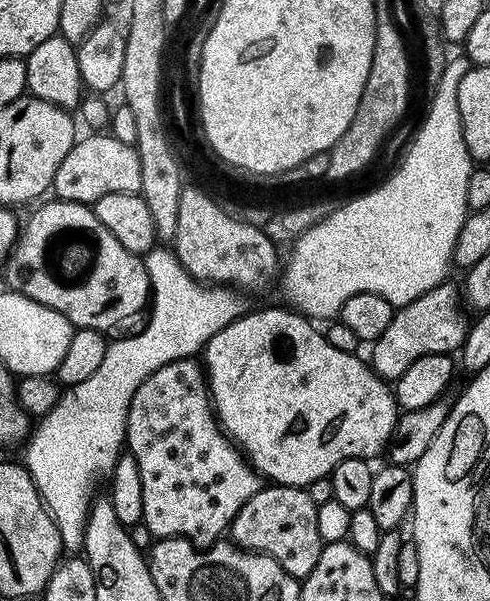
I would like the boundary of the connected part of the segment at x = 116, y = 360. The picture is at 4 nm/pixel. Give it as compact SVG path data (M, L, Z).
M162 246L152 247L145 256L151 282L149 300L151 316L148 317L143 331L137 332L132 339L119 339L116 343L115 340L108 342L105 361L101 361L101 369L97 369L97 373L93 373L93 377L81 381L81 385L64 390L59 398L59 404L48 415L44 415L38 420L33 434L25 443L27 472L31 474L31 480L34 481L39 496L55 519L57 529L61 533L64 552L67 553L83 551L87 516L93 502L91 490L94 489L95 482L103 474L104 478L115 470L115 462L118 461L124 450L127 438L127 414L129 405L133 401L133 393L137 393L141 384L150 375L157 373L157 369L161 369L161 365L169 365L178 359L198 356L214 335L221 333L221 329L225 329L225 325L238 319L245 311L244 296L238 290L199 282L179 264L179 258L175 256L174 250L167 248L166 251Z

